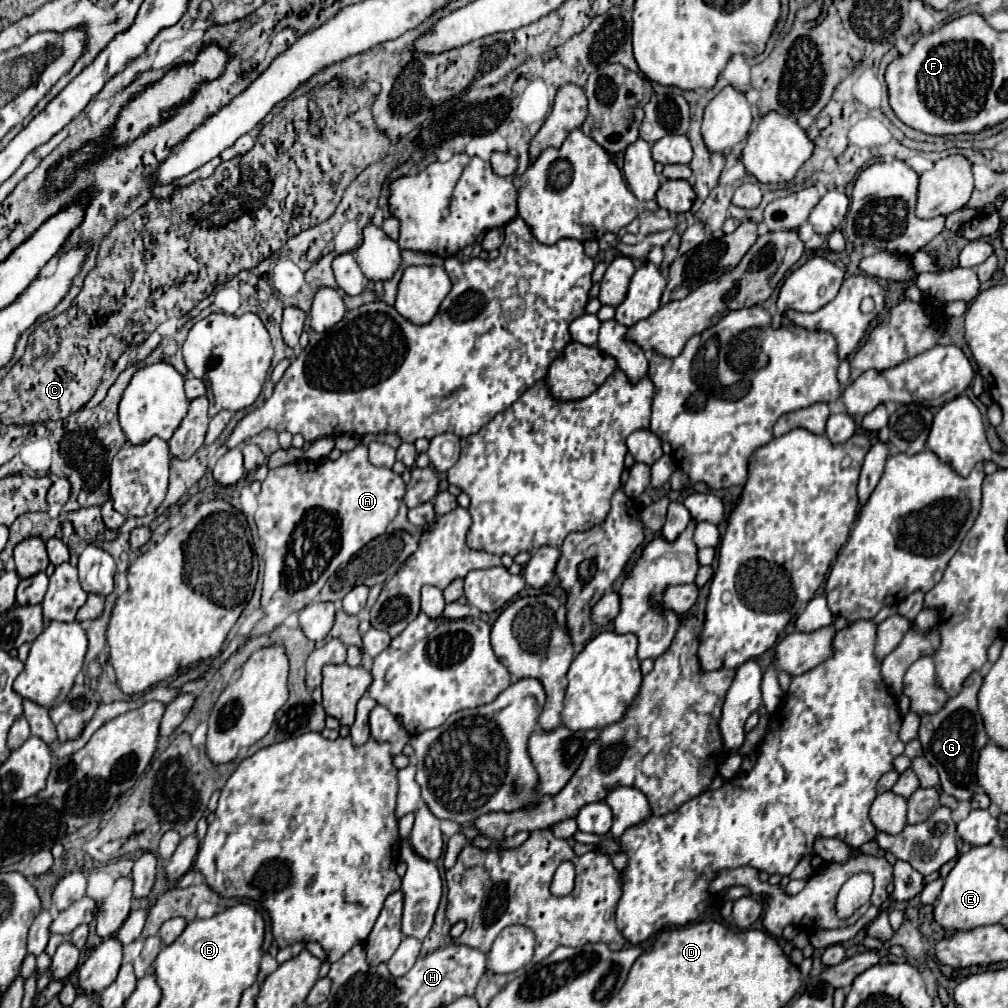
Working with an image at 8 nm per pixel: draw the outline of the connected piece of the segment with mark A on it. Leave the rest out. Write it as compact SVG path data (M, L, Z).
M358 444L350 452L342 452L338 460L298 460L294 464L284 464L268 472L268 478L262 482L262 492L258 496L258 510L254 522L258 536L264 542L264 586L260 608L264 618L248 634L256 638L260 634L270 634L278 628L288 614L302 610L310 604L322 590L324 582L346 564L362 546L370 540L382 536L386 526L396 518L400 502L406 494L406 484L390 468L376 468L368 462L368 448Z

